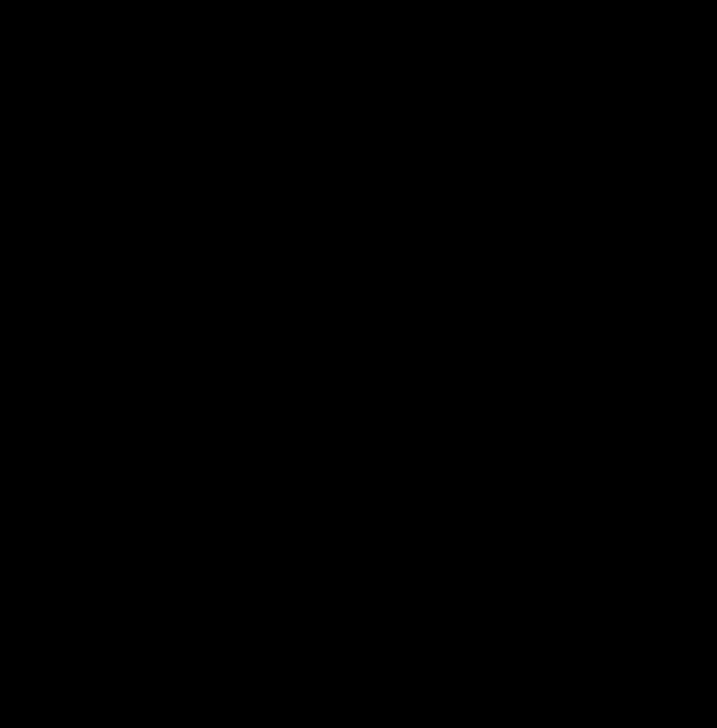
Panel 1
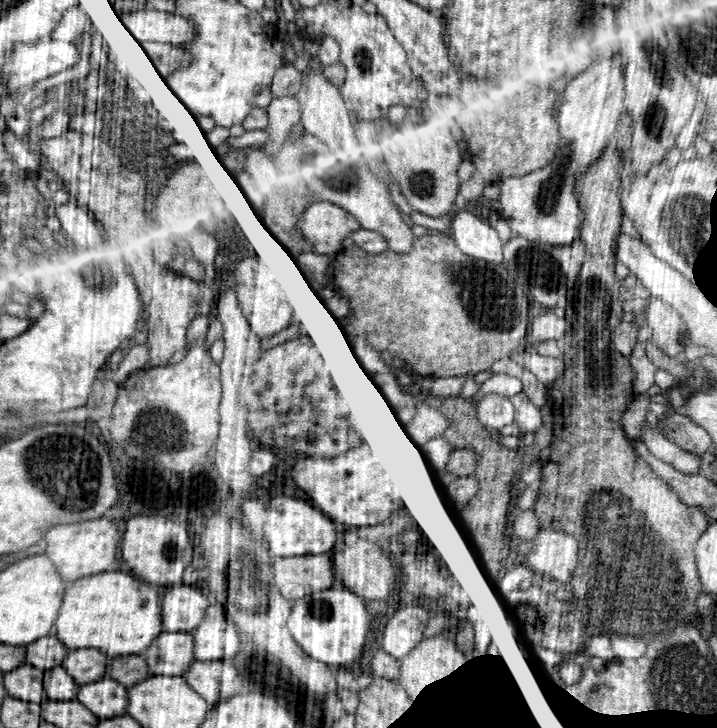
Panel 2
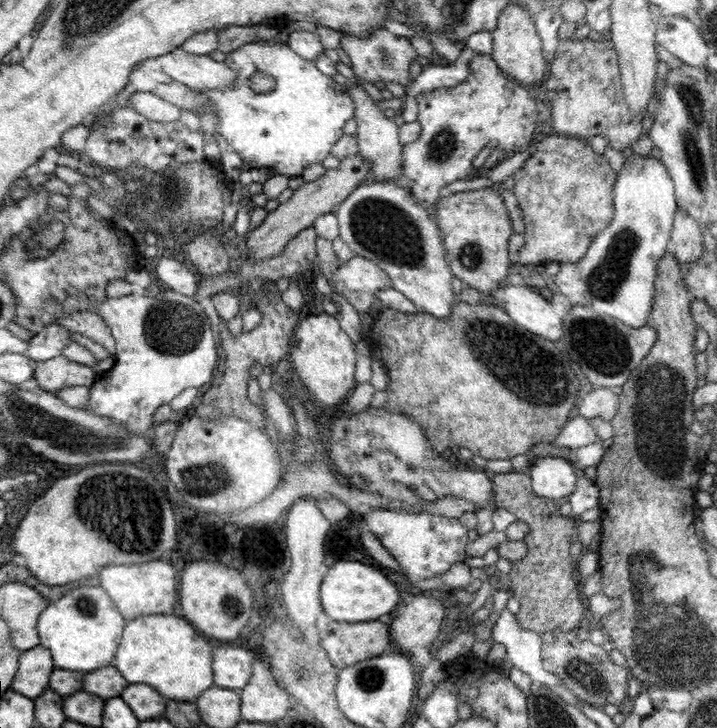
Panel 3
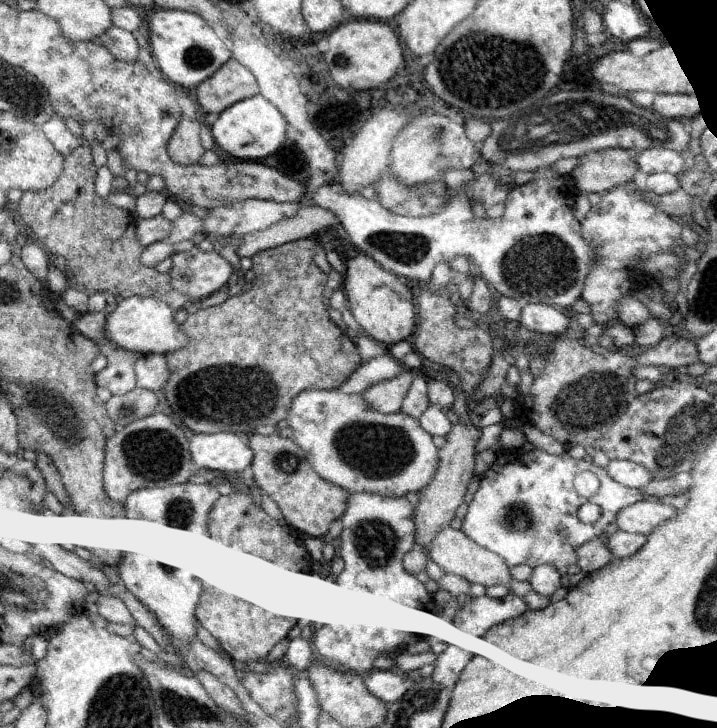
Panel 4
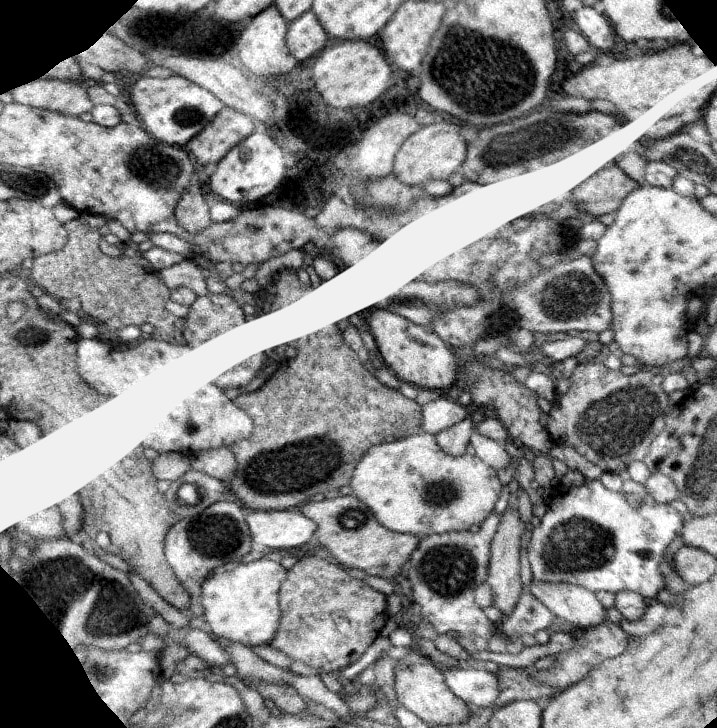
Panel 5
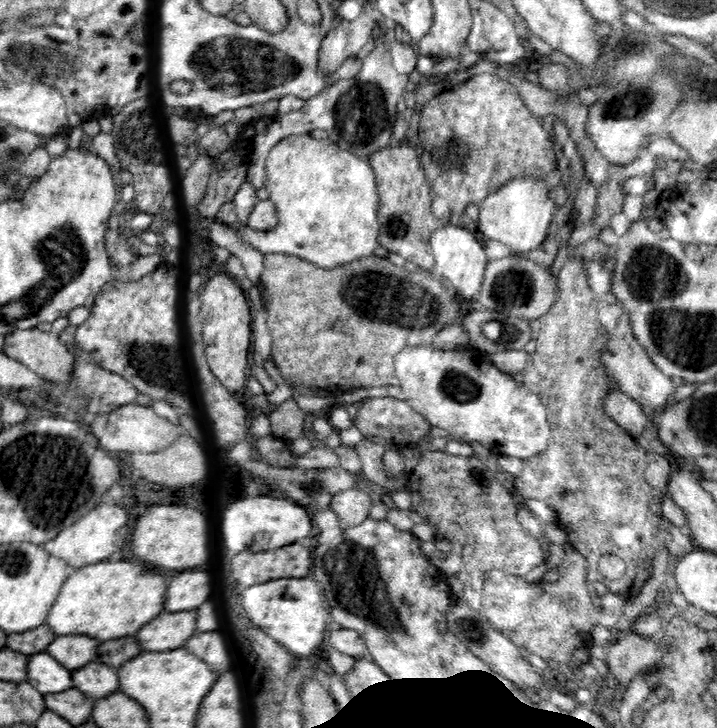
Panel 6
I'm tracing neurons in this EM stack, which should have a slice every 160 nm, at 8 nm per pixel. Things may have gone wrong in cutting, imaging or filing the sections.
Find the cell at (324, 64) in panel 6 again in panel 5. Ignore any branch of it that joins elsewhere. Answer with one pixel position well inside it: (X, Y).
(506, 551)

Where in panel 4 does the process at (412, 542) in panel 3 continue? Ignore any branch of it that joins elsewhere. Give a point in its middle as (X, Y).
(247, 215)

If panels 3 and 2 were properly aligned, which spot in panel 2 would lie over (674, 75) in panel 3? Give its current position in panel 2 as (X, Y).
(604, 9)

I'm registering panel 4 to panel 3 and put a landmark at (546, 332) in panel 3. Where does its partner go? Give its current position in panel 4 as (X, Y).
(202, 443)

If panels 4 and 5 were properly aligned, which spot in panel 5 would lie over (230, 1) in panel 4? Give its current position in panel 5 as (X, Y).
(213, 54)

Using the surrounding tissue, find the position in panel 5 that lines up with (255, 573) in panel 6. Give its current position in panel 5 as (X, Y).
(226, 120)

